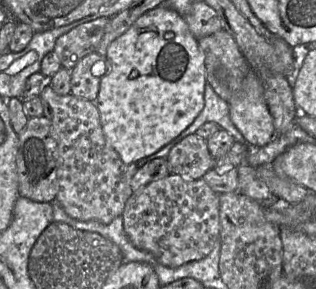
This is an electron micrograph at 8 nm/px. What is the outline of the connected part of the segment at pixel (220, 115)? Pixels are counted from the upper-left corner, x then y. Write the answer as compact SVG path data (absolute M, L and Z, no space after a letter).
M207 82L205 86L205 105L201 113L196 117L193 123L187 127L179 136L172 140L169 144L164 146L158 152L153 155L150 155L146 158L141 159L140 161L154 160L159 158L167 158L170 150L182 139L185 137L194 134L197 130L206 122L216 122L221 129L228 131L235 139L240 143L247 144L248 154L249 150L252 148L257 148L260 146L251 146L249 145L242 133L234 125L230 118L229 105L228 103L219 97L216 92L213 90L212 86Z

